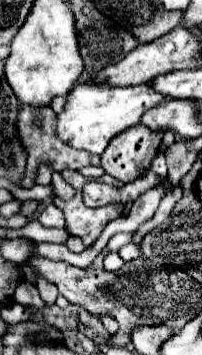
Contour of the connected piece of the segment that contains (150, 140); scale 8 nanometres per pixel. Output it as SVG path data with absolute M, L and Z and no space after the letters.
M135 125L111 139L101 157L101 167L121 183L131 183L151 167L161 141L163 131Z

